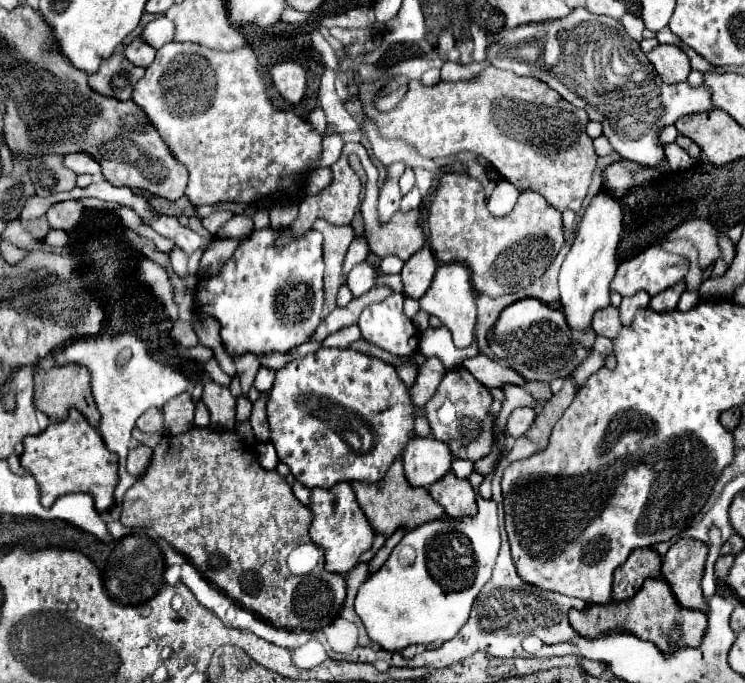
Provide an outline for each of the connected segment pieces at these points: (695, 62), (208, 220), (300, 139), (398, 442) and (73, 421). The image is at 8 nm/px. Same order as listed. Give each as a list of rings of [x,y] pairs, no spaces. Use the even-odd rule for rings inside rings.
[[[682,44],[681,48],[687,54],[693,70],[698,70],[704,73],[710,71],[710,69],[714,69],[714,65],[708,63],[703,57],[698,55],[692,48],[687,46],[686,44]]]
[[[210,213],[208,217],[204,217],[202,219],[202,225],[204,225],[204,229],[208,229],[210,233],[216,233],[226,221],[230,221],[234,217],[234,213]]]
[[[166,43],[156,51],[154,63],[136,83],[132,97],[158,129],[176,161],[188,169],[186,197],[192,205],[256,205],[260,199],[298,203],[304,177],[312,163],[320,159],[322,137],[314,133],[306,119],[290,111],[280,111],[270,103],[264,79],[258,73],[256,55],[248,45],[234,51],[218,51],[198,43]]]
[[[322,347],[316,353],[290,361],[286,367],[276,371],[266,407],[270,443],[280,455],[280,461],[290,467],[296,481],[308,489],[330,489],[340,481],[362,481],[376,485],[386,477],[394,459],[402,455],[408,441],[416,437],[412,433],[414,405],[410,399],[410,389],[398,377],[396,367],[354,349]]]
[[[74,409],[66,421],[52,423],[40,435],[26,437],[20,461],[38,481],[44,507],[52,507],[54,501],[66,493],[90,493],[98,513],[104,513],[114,505],[112,493],[118,483],[118,455],[106,449],[100,433]]]

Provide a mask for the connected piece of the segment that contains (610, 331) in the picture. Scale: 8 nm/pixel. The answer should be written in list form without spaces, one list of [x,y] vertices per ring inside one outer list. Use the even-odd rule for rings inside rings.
[[[610,307],[610,309],[602,309],[594,315],[594,321],[592,321],[592,327],[598,335],[604,335],[604,337],[618,337],[620,329],[622,329],[622,323],[618,319],[618,309],[616,307]]]

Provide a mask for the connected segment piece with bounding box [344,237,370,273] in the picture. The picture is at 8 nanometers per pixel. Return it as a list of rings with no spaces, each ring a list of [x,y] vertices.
[[[364,237],[354,239],[354,241],[352,241],[352,245],[350,245],[350,249],[348,249],[348,253],[346,253],[346,265],[344,265],[344,271],[348,273],[356,263],[364,261],[364,259],[368,257],[368,253],[370,253],[368,241],[366,241]]]

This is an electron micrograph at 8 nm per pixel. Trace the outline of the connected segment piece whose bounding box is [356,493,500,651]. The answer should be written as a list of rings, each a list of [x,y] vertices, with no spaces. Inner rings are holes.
[[[480,493],[476,497],[476,517],[464,517],[460,521],[438,519],[408,531],[392,551],[388,561],[382,565],[382,569],[372,573],[362,583],[356,595],[356,613],[362,619],[370,639],[384,651],[402,651],[408,645],[444,643],[452,639],[468,621],[474,599],[478,597],[484,583],[492,577],[492,569],[500,549],[500,529],[496,513],[498,505],[492,499],[484,499]]]

